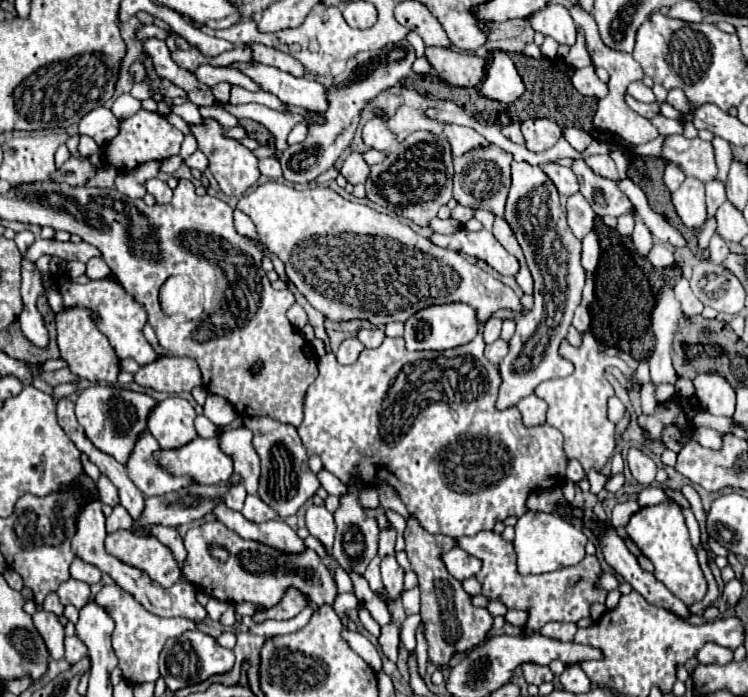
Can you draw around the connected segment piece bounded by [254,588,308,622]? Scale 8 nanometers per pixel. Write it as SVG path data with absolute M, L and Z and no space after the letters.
M290 588L290 590L286 592L286 596L282 598L280 604L276 604L274 608L268 608L268 610L262 612L262 614L256 614L254 620L256 620L256 622L264 622L264 620L270 620L270 618L274 618L274 620L292 618L292 616L296 616L300 610L306 608L306 602L308 602L308 598L306 598L302 592Z

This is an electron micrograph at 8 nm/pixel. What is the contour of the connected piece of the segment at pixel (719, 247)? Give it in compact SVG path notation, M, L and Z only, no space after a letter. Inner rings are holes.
M714 234L712 236L712 240L710 240L710 258L718 264L718 262L722 262L724 258L726 258L726 242L718 236L718 234Z

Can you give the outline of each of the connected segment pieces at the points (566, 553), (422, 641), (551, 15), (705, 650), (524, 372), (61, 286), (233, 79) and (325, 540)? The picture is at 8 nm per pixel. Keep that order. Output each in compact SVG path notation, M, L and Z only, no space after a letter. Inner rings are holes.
M528 512L518 518L514 538L514 550L518 556L518 572L520 574L544 574L554 572L566 566L576 566L584 558L584 546L588 542L586 534L566 522L558 514L544 514L544 512Z
M420 624L418 626L418 632L416 632L416 638L418 638L418 648L416 648L416 658L418 658L418 672L420 672L420 678L426 676L426 664L428 664L428 656L426 656L426 638L424 638L424 626Z
M548 4L544 10L530 16L530 26L544 36L554 38L558 44L574 46L576 42L576 24L570 12L560 4Z
M704 644L696 654L700 664L728 664L732 662L732 650L718 644Z
M512 162L512 186L508 192L508 202L506 202L506 214L504 220L510 224L510 228L516 234L518 244L524 250L528 268L532 272L534 278L534 308L524 316L516 320L516 332L508 342L508 354L502 358L502 362L498 364L498 372L502 376L502 384L500 384L500 392L498 392L498 400L496 400L496 408L512 408L518 404L518 400L530 396L534 392L534 388L544 382L544 380L552 380L552 378L562 378L568 376L574 366L570 362L566 362L564 358L560 358L558 354L558 346L560 342L566 338L568 326L572 324L572 314L576 310L576 306L580 304L580 296L582 296L582 288L584 288L584 268L580 264L580 254L582 254L582 242L578 238L574 238L574 234L570 232L568 224L566 224L566 216L560 210L560 202L558 202L558 192L552 184L552 180L542 172L540 166L530 166L526 162ZM544 186L548 190L548 208L550 208L550 218L556 224L556 232L562 240L562 246L568 252L568 262L566 262L566 274L556 276L552 282L548 282L548 274L542 272L542 268L536 264L534 258L534 250L530 246L530 240L526 236L526 232L522 230L520 222L516 220L516 202L526 196L528 192L536 190ZM568 230L566 236L562 236L562 232Z
M50 276L50 282L60 292L64 300L64 308L88 308L90 312L94 312L94 322L98 324L98 330L110 340L120 360L132 358L140 366L156 360L154 348L146 342L142 334L142 328L148 322L146 308L140 302L136 302L118 282L98 280L98 282L88 282L88 284L76 284L76 282L60 282L58 276Z
M200 66L196 72L196 78L206 84L206 86L216 86L220 82L230 82L230 84L238 84L250 92L258 92L258 84L254 84L254 80L250 80L248 76L242 76L242 72L238 72L236 68L214 68L214 66Z
M310 506L306 512L306 526L314 538L318 538L326 548L332 548L334 544L334 516L322 506Z

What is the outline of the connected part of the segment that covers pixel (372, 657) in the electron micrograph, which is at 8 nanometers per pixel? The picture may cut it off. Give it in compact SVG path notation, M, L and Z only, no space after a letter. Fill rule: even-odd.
M344 628L344 638L348 640L350 648L370 664L370 668L374 672L380 672L382 670L382 658L378 654L376 646L366 636L362 636L360 632L350 632L350 630Z

